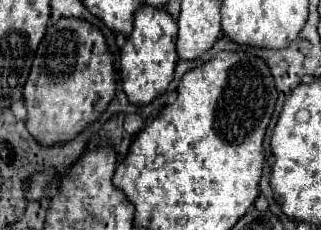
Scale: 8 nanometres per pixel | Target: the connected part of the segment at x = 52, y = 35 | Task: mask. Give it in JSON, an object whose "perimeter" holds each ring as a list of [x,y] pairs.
{"perimeter":[[[59,18],[57,24],[47,28],[47,34],[37,48],[37,56],[33,60],[27,84],[23,86],[23,96],[27,104],[27,130],[33,134],[33,138],[37,138],[37,142],[45,146],[71,140],[87,124],[95,122],[115,96],[113,56],[109,54],[103,32],[81,18]]]}

